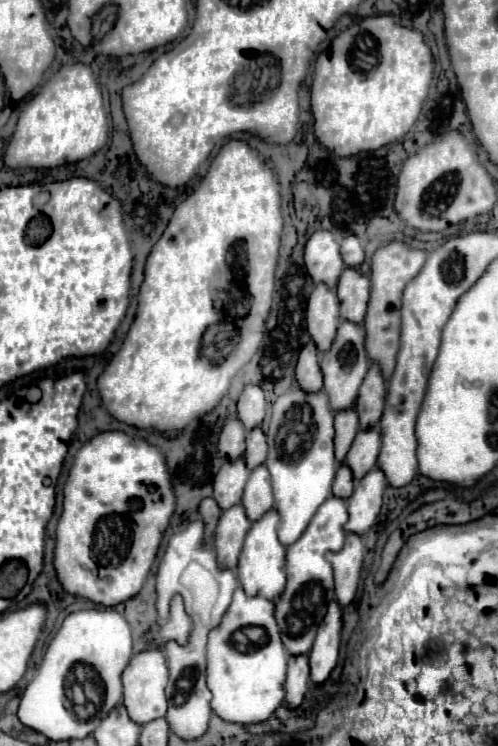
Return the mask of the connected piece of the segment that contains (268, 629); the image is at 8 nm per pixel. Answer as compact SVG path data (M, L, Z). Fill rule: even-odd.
M238 586L232 604L220 624L210 630L206 644L206 684L212 692L210 708L216 716L236 724L264 722L284 700L282 682L286 676L288 652L282 648L278 624L274 624L274 604L266 598L248 598ZM254 630L262 636L250 636ZM234 644L262 644L254 652L236 650Z

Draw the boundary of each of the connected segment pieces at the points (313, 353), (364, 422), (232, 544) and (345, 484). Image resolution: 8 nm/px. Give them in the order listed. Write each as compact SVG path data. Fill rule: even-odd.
M308 342L298 356L296 386L306 394L314 394L314 392L322 390L322 372L320 372L320 364L318 364L318 350L312 342Z
M376 364L370 366L366 380L362 382L360 394L356 398L356 412L360 418L360 428L368 430L374 428L380 418L382 418L382 410L384 410L384 396L386 396L386 382L378 370Z
M234 506L222 512L216 526L216 540L214 540L218 566L222 570L236 568L236 562L250 526L252 524L246 520L242 506Z
M340 466L340 470L336 472L336 480L334 480L334 486L332 486L332 494L336 498L350 498L350 494L354 492L354 478L352 478L352 472L348 466Z

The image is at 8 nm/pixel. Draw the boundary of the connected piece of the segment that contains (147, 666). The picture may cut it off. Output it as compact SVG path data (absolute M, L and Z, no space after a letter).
M148 648L148 650L132 656L130 664L126 666L126 670L122 674L122 684L124 684L124 706L126 706L132 722L142 726L156 718L166 716L164 688L168 684L168 666L166 666L166 656L162 650Z

